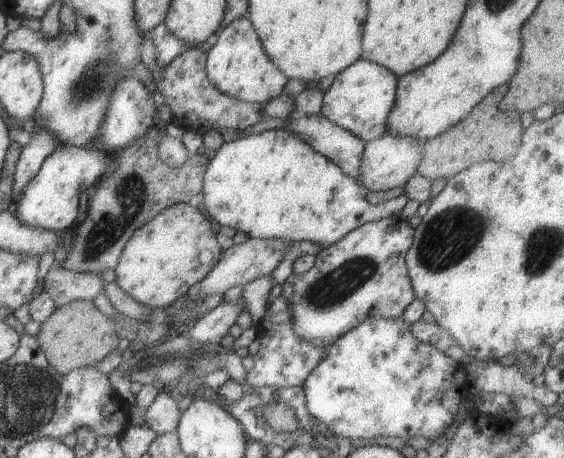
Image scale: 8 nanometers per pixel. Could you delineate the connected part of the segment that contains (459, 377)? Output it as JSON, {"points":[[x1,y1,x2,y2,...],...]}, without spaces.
{"points":[[367,317,362,319,359,325,352,327,345,335,335,340,335,343,328,345,323,351,323,357,319,363,311,370,311,373,305,378,302,388,305,394,305,407,312,417,321,423,324,423,329,431,332,431,336,437,346,437,348,440,373,439,374,437,399,437,401,439,411,439,412,437,425,437,433,440,447,430,447,427,453,423,461,401,461,389,467,387,464,367,457,363,451,357,447,357,432,345,417,341,411,331,410,323,407,323,402,317,395,319,383,319,382,317]]}

